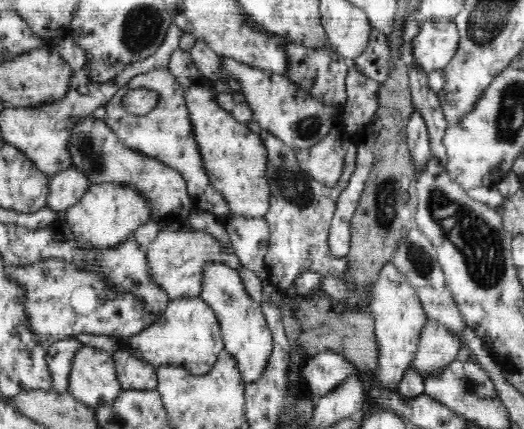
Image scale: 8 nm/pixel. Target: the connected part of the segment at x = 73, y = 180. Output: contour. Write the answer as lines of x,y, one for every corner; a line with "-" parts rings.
68,167
49,178
49,193
46,207
64,212
75,203
78,203
82,196
88,191
90,182
86,174
76,167

